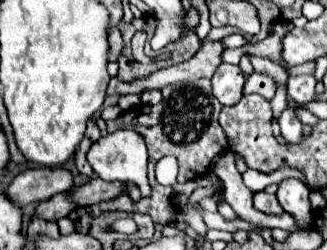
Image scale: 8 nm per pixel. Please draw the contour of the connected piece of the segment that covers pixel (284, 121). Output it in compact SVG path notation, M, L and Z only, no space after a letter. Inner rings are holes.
M291 106L285 108L285 112L281 112L281 116L277 118L279 126L281 126L281 134L287 142L291 144L297 144L301 142L301 130L303 130L303 124L299 122L299 118L295 116L295 110Z

